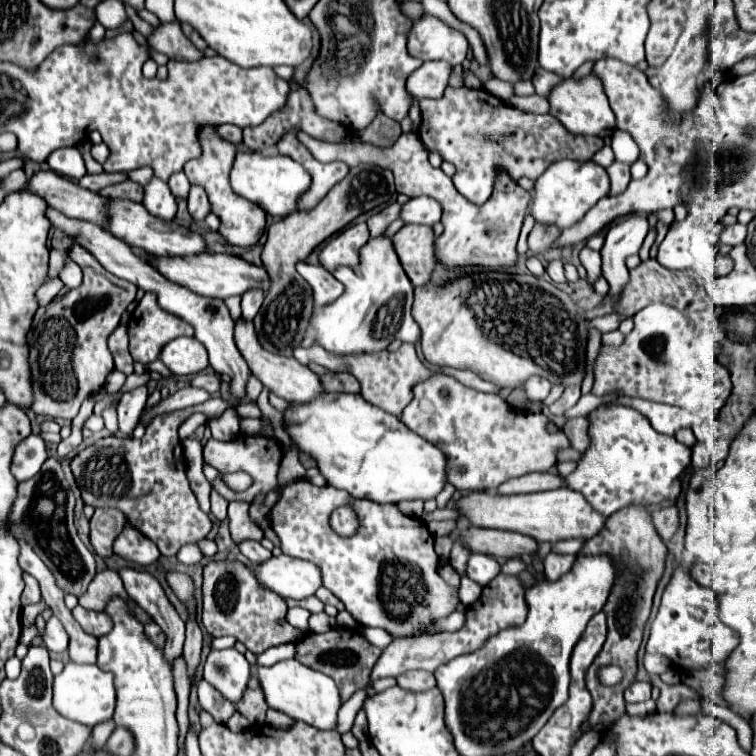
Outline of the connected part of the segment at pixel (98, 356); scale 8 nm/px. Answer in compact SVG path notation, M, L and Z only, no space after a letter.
M73 244L71 256L83 268L83 284L69 290L65 296L53 298L47 306L41 306L29 332L29 364L35 392L33 412L65 420L73 420L81 402L103 388L107 374L113 370L107 338L119 326L121 314L137 294L137 286L105 272L105 268L101 268L101 264L79 244Z

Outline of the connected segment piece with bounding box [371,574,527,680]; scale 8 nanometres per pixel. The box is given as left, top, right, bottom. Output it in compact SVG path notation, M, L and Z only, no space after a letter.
M497 574L481 592L479 600L467 606L465 612L465 624L457 632L441 632L441 634L427 634L421 632L417 636L399 636L395 638L379 656L371 680L383 678L383 676L393 676L397 678L399 674L407 670L429 670L433 672L439 664L445 664L461 654L475 652L483 646L489 636L495 636L497 632L509 628L509 626L521 626L527 618L525 610L525 584L519 576L507 576L507 574Z

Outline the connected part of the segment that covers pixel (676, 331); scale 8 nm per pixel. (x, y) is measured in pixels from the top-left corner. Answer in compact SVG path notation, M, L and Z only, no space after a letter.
M651 304L633 318L635 328L625 336L623 346L601 346L601 354L595 362L593 394L603 396L621 390L625 396L679 406L695 414L707 408L711 416L717 416L733 388L729 370L717 360L719 348L709 342L701 330L695 330L673 306Z

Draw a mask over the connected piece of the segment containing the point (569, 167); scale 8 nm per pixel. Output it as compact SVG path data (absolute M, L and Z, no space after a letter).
M559 160L553 162L537 180L535 180L535 190L533 190L533 204L531 204L531 214L535 216L537 222L545 224L557 224L561 230L569 228L589 208L595 206L595 202L609 192L609 176L603 166L595 162L579 162L579 160Z

